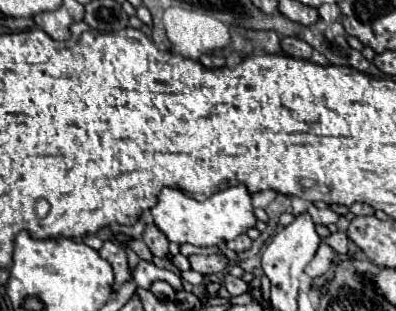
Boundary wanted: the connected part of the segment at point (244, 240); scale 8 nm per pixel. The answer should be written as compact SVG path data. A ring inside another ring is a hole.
M239 235L239 237L235 237L233 241L229 241L227 247L233 249L235 253L243 253L243 251L247 251L247 249L251 247L251 239L249 239L247 235Z

